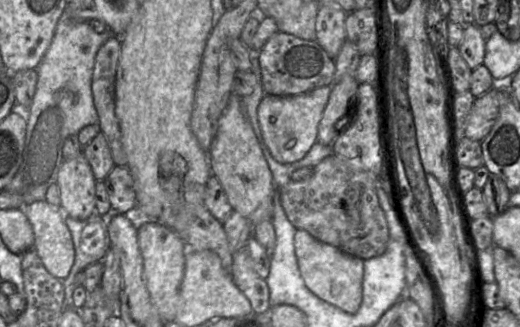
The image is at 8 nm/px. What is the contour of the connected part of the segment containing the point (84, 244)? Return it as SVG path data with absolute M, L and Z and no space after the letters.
M97 212L83 221L64 215L64 221L72 236L75 253L74 264L68 276L63 279L64 309L75 308L72 294L76 288L74 283L76 274L95 262L103 261L110 249L108 218Z

